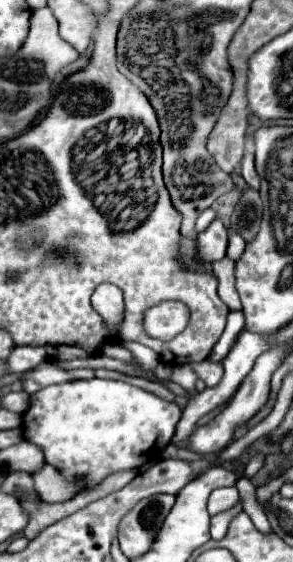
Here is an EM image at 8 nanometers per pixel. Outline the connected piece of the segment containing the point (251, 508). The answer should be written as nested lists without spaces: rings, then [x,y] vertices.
[[[240,477],[237,481],[236,487],[239,491],[240,499],[243,503],[243,511],[246,512],[251,518],[254,526],[264,534],[269,534],[272,532],[271,526],[269,524],[268,518],[262,508],[258,503],[256,497],[256,487],[252,481],[247,477]]]

